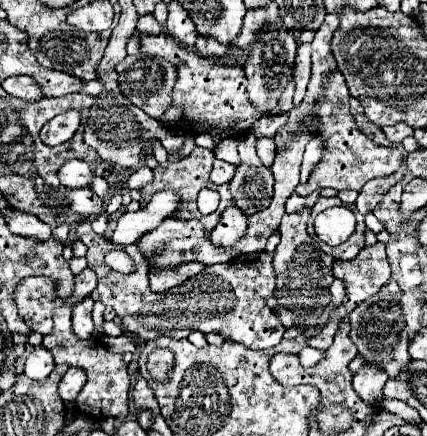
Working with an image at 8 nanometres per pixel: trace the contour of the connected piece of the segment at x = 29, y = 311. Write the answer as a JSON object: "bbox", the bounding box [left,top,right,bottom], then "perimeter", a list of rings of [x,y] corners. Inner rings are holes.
{"bbox":[16,276,56,334],"perimeter":[[[32,276],[22,280],[16,288],[16,306],[30,330],[46,334],[53,328],[52,312],[56,304],[52,300],[56,283],[48,276]]]}

